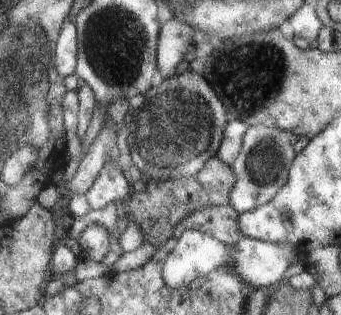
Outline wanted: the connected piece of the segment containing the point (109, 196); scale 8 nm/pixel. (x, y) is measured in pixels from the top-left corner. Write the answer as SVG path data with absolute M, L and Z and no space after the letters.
M114 153L100 172L96 183L85 193L91 209L104 209L110 203L128 197L133 191L130 179L124 175L124 171L116 162L116 156L117 153Z

